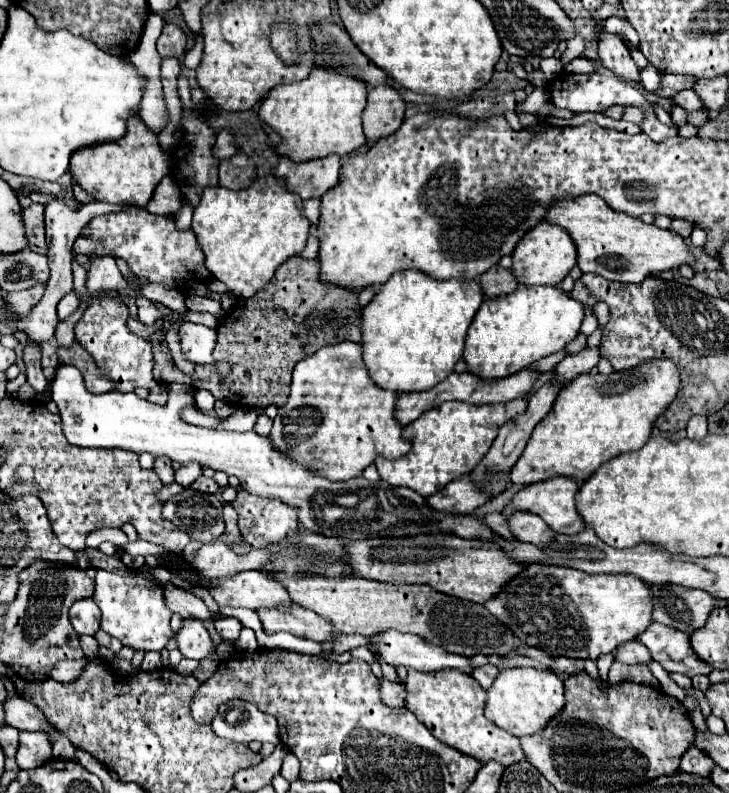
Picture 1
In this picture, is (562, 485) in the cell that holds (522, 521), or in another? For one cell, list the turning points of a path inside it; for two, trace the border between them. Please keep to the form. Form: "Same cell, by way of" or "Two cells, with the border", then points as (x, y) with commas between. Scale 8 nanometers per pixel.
Two cells, with the border (506, 517), (509, 517), (514, 509), (534, 512), (556, 533)

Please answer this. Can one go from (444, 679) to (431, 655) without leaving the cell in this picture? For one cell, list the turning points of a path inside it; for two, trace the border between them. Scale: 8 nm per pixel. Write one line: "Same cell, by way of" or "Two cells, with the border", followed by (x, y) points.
Two cells, with the border (408, 670), (425, 673), (439, 671), (442, 669), (457, 669), (461, 672), (472, 674)

